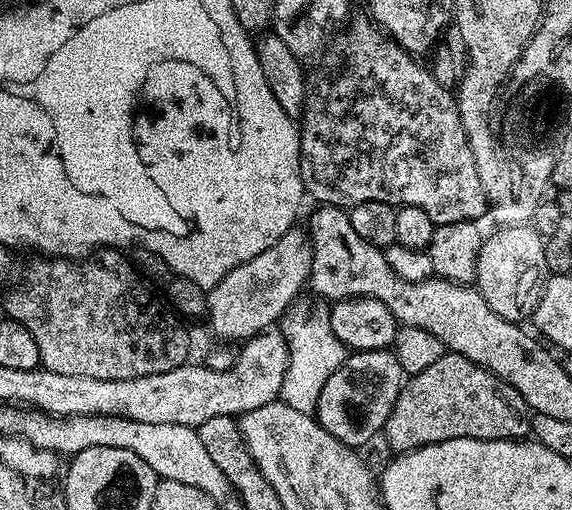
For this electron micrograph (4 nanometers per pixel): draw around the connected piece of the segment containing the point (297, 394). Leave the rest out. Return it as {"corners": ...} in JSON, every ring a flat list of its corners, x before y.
{"corners":[[323,315,313,320,304,320,287,333,288,341,288,369,286,378,282,382,279,399,283,406,294,406,294,410,315,413,318,406,318,394,322,394,322,386,326,386,326,378,342,366,346,349,338,338,334,338,334,330,330,330,330,322]]}

